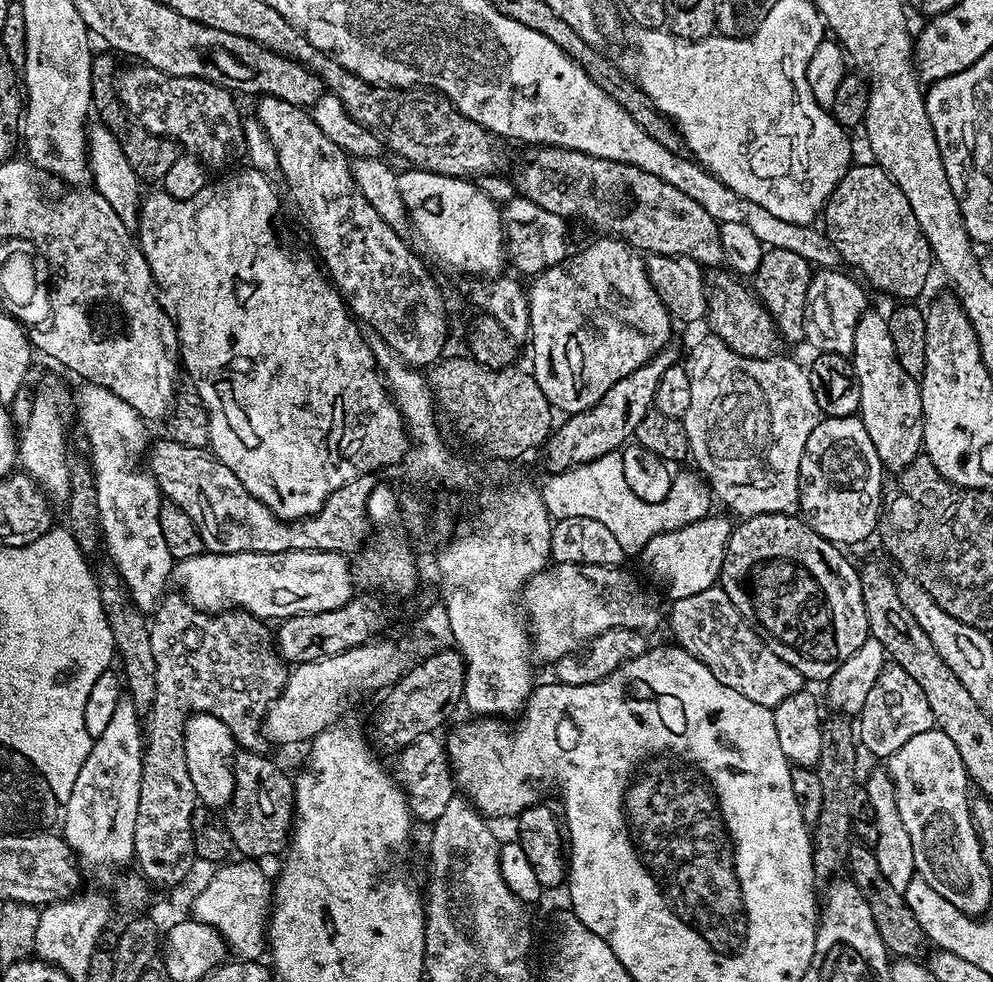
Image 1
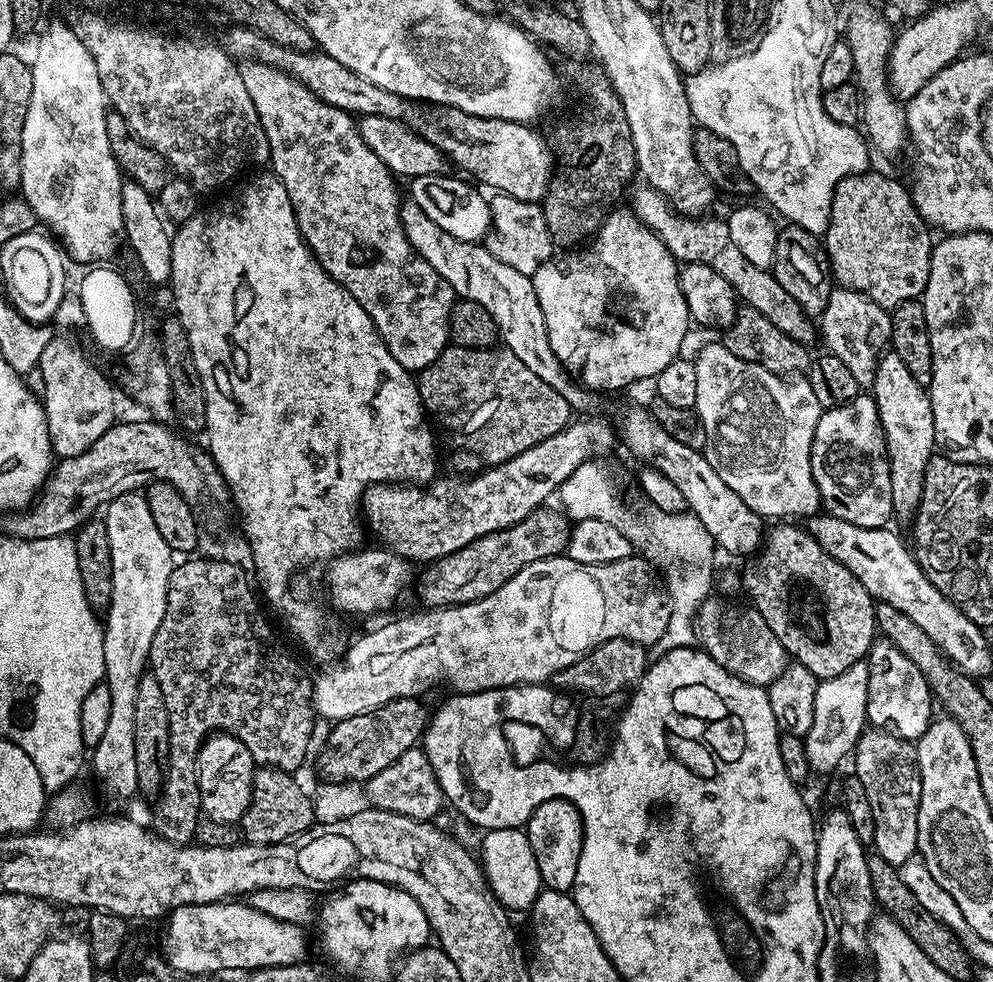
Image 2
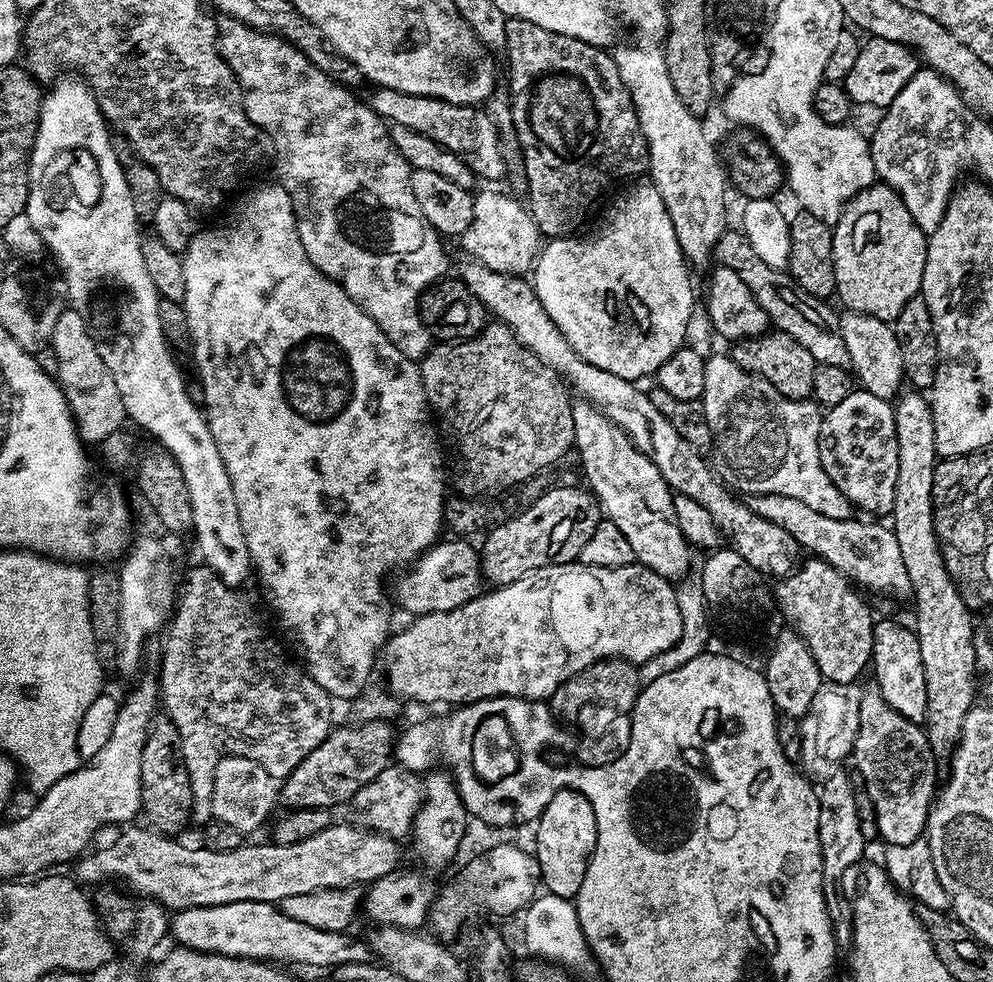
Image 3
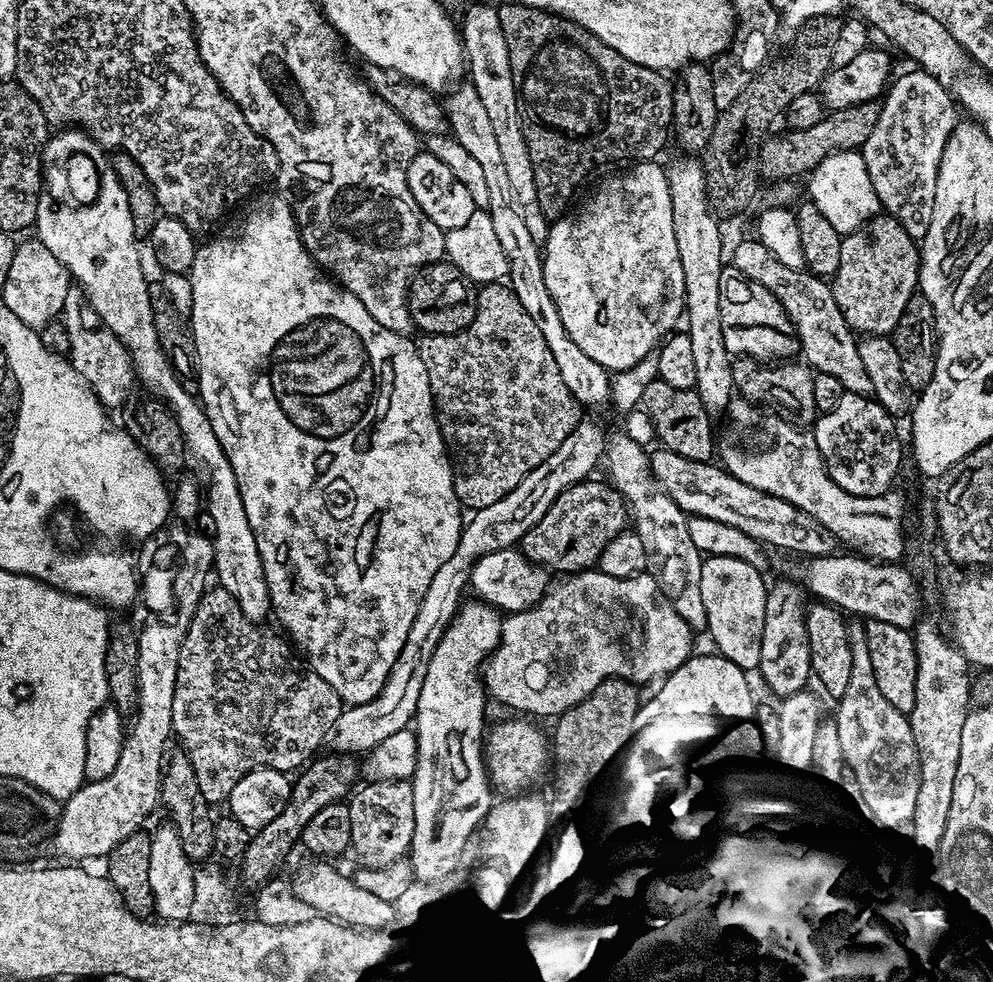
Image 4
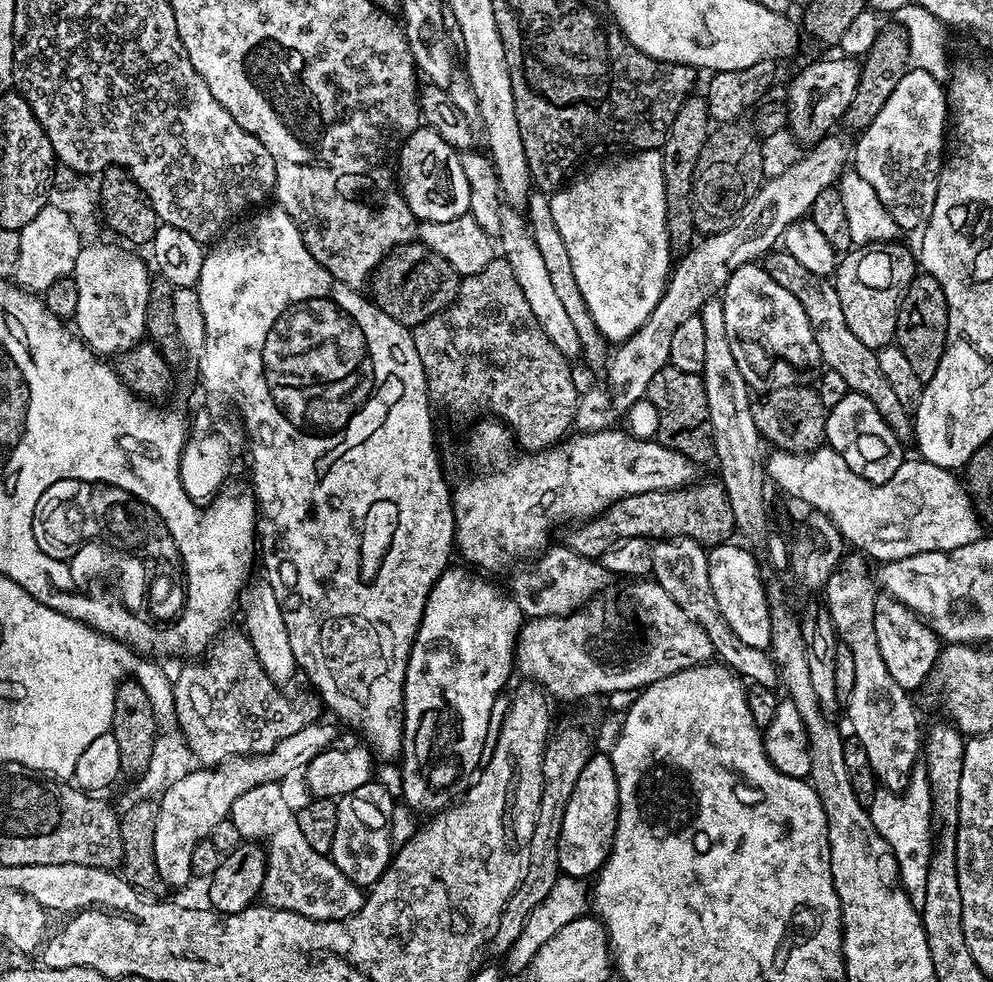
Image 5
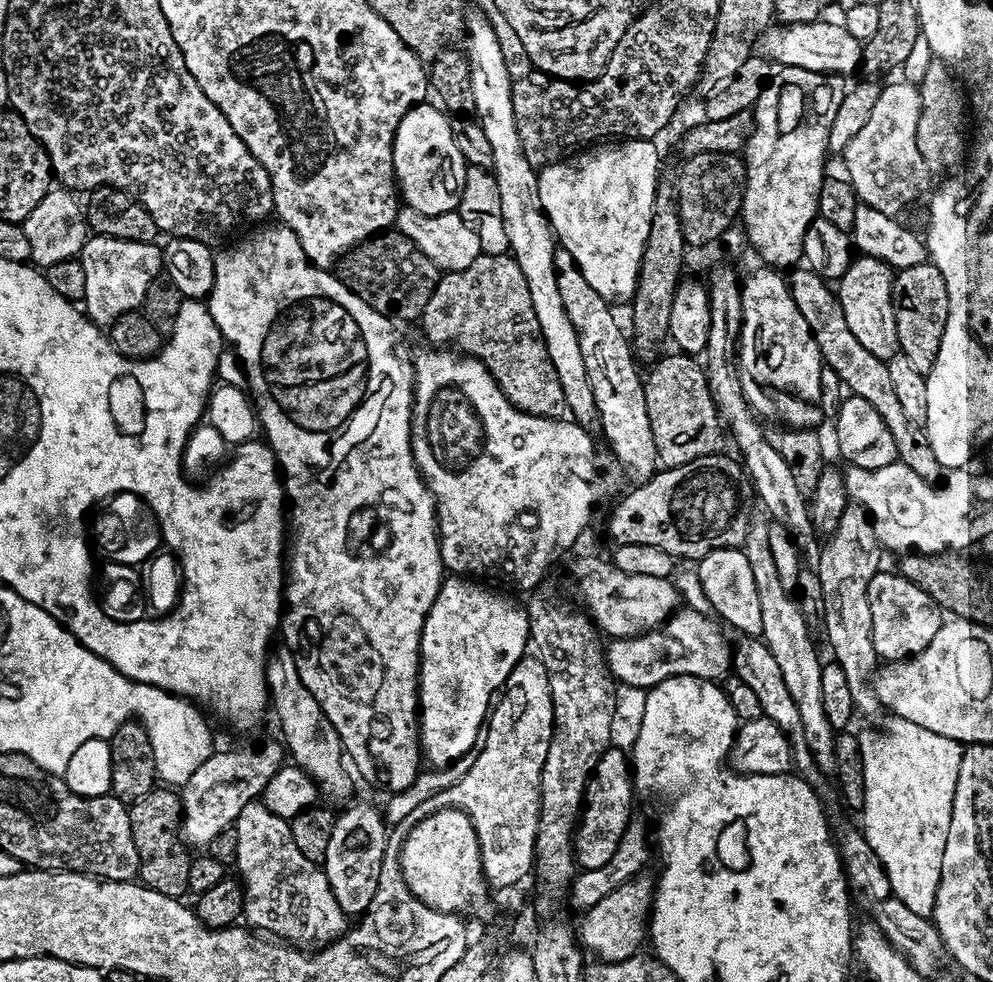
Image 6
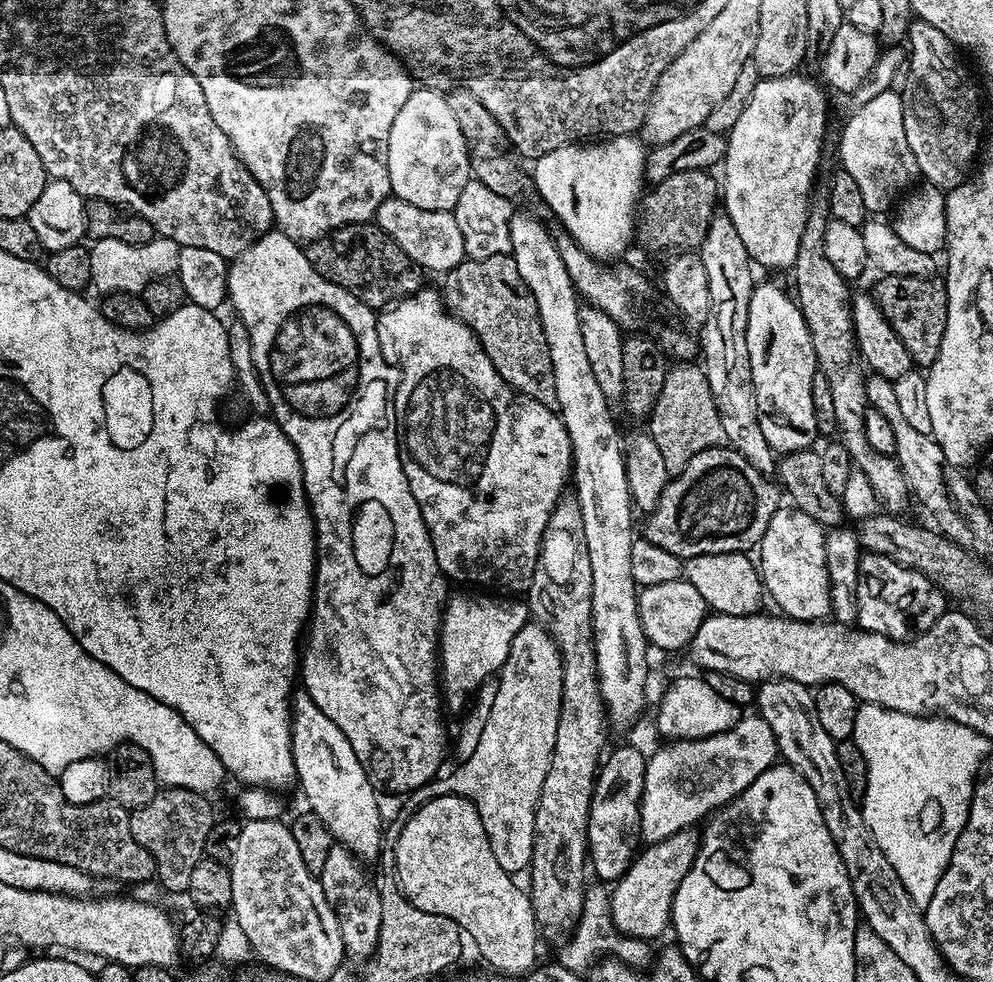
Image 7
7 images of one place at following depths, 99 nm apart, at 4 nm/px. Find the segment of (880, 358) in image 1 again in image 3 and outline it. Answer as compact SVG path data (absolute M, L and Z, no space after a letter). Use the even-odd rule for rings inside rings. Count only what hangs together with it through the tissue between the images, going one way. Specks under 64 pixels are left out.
M908 390L895 401L896 437L898 438L898 482L894 486L894 506L890 513L890 527L898 538L898 550L902 550L902 562L906 565L906 574L910 578L911 595L916 596L916 624L914 631L918 646L922 650L922 662L926 674L926 731L933 753L951 753L960 740L960 731L966 714L977 703L976 700L976 648L972 645L973 613L960 597L956 584L944 565L940 553L940 539L934 530L932 517L932 487L934 470L938 463L936 450L936 431L932 417L932 405L924 400L919 391Z

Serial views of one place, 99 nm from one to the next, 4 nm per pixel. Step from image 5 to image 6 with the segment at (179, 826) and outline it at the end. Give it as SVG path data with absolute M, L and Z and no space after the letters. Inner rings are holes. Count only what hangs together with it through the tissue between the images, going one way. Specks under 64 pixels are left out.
M278 740L236 751L215 751L181 785L180 834L183 841L191 847L211 845L215 834L225 833L235 823L242 807L261 797L272 776L283 767L284 758L286 760L286 749Z

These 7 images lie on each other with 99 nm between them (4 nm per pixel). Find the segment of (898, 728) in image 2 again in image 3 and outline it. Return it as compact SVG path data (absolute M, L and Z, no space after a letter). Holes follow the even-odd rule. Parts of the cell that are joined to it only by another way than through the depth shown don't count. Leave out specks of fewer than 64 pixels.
M877 619L872 626L870 664L873 669L876 667L874 688L880 692L881 698L907 720L923 721L926 714L926 674L915 631L896 620Z

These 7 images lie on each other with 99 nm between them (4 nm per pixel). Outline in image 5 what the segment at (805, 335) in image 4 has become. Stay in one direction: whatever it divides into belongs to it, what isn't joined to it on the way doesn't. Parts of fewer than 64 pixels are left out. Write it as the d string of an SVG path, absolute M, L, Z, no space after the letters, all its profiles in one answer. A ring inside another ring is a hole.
M783 250L768 252L763 257L762 266L770 274L770 278L774 278L778 286L786 286L786 290L790 290L794 298L798 298L802 310L806 310L806 318L818 342L821 361L829 369L842 374L846 380L846 386L851 391L870 398L870 402L874 402L878 414L882 414L882 418L890 426L890 430L894 430L900 443L905 446L911 445L914 440L913 417L902 406L902 402L898 402L898 394L894 394L890 382L886 382L886 374L882 374L882 366L878 366L877 353L871 348L862 346L862 342L854 338L854 330L846 326L846 314L842 314L842 302L838 302L835 283L829 277L819 276L806 270L806 266L798 262L798 258Z

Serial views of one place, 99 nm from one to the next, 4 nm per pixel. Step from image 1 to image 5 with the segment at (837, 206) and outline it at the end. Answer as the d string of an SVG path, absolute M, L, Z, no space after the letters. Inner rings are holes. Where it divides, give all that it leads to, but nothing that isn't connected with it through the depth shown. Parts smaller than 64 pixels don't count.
M900 243L853 247L836 265L834 283L838 302L842 302L842 314L846 314L846 326L854 330L854 338L858 338L862 346L873 350L887 348L893 343L900 299L918 272L918 260L913 249L911 252Z

